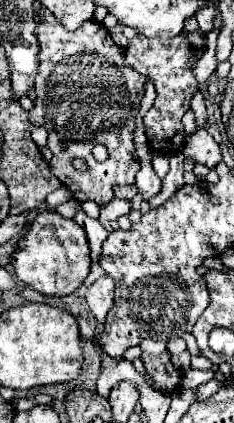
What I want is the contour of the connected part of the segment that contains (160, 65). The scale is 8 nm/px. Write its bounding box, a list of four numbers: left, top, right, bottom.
[124,32,202,156]

